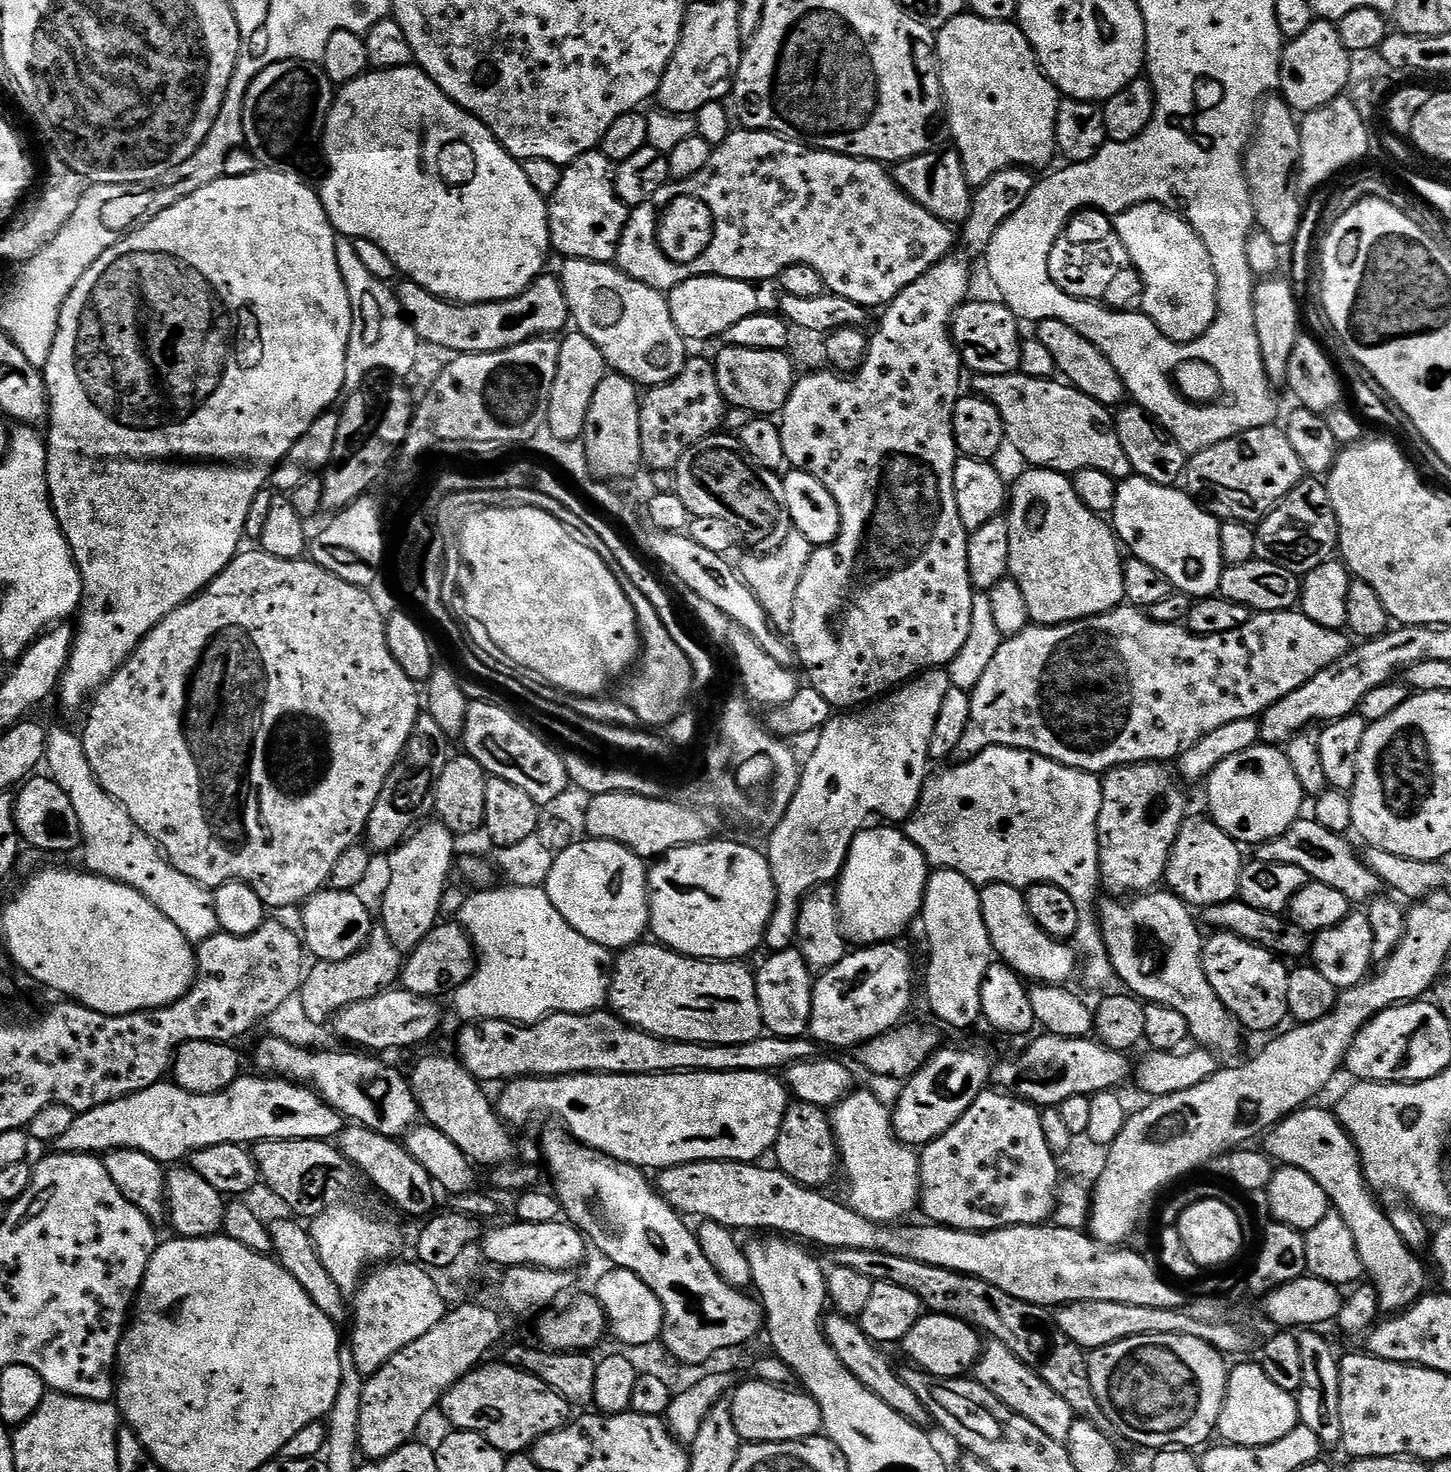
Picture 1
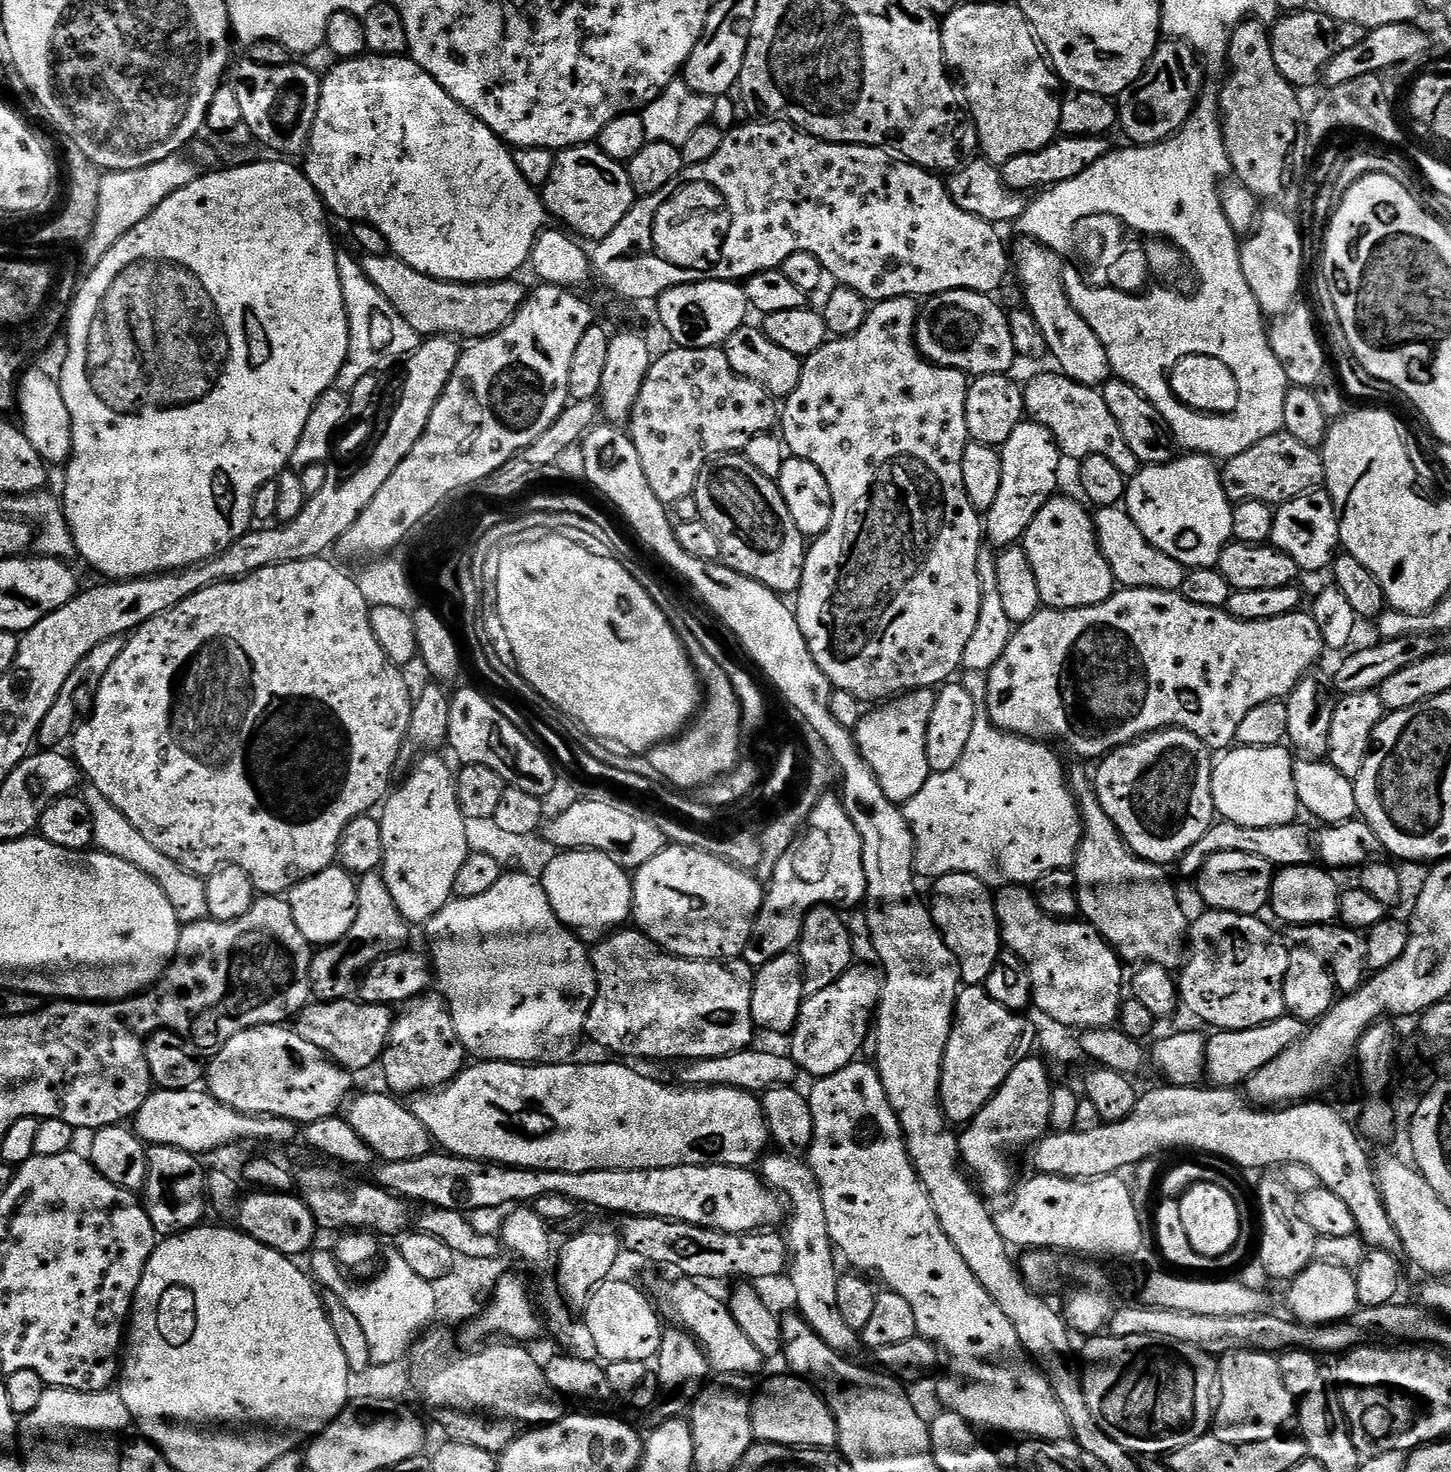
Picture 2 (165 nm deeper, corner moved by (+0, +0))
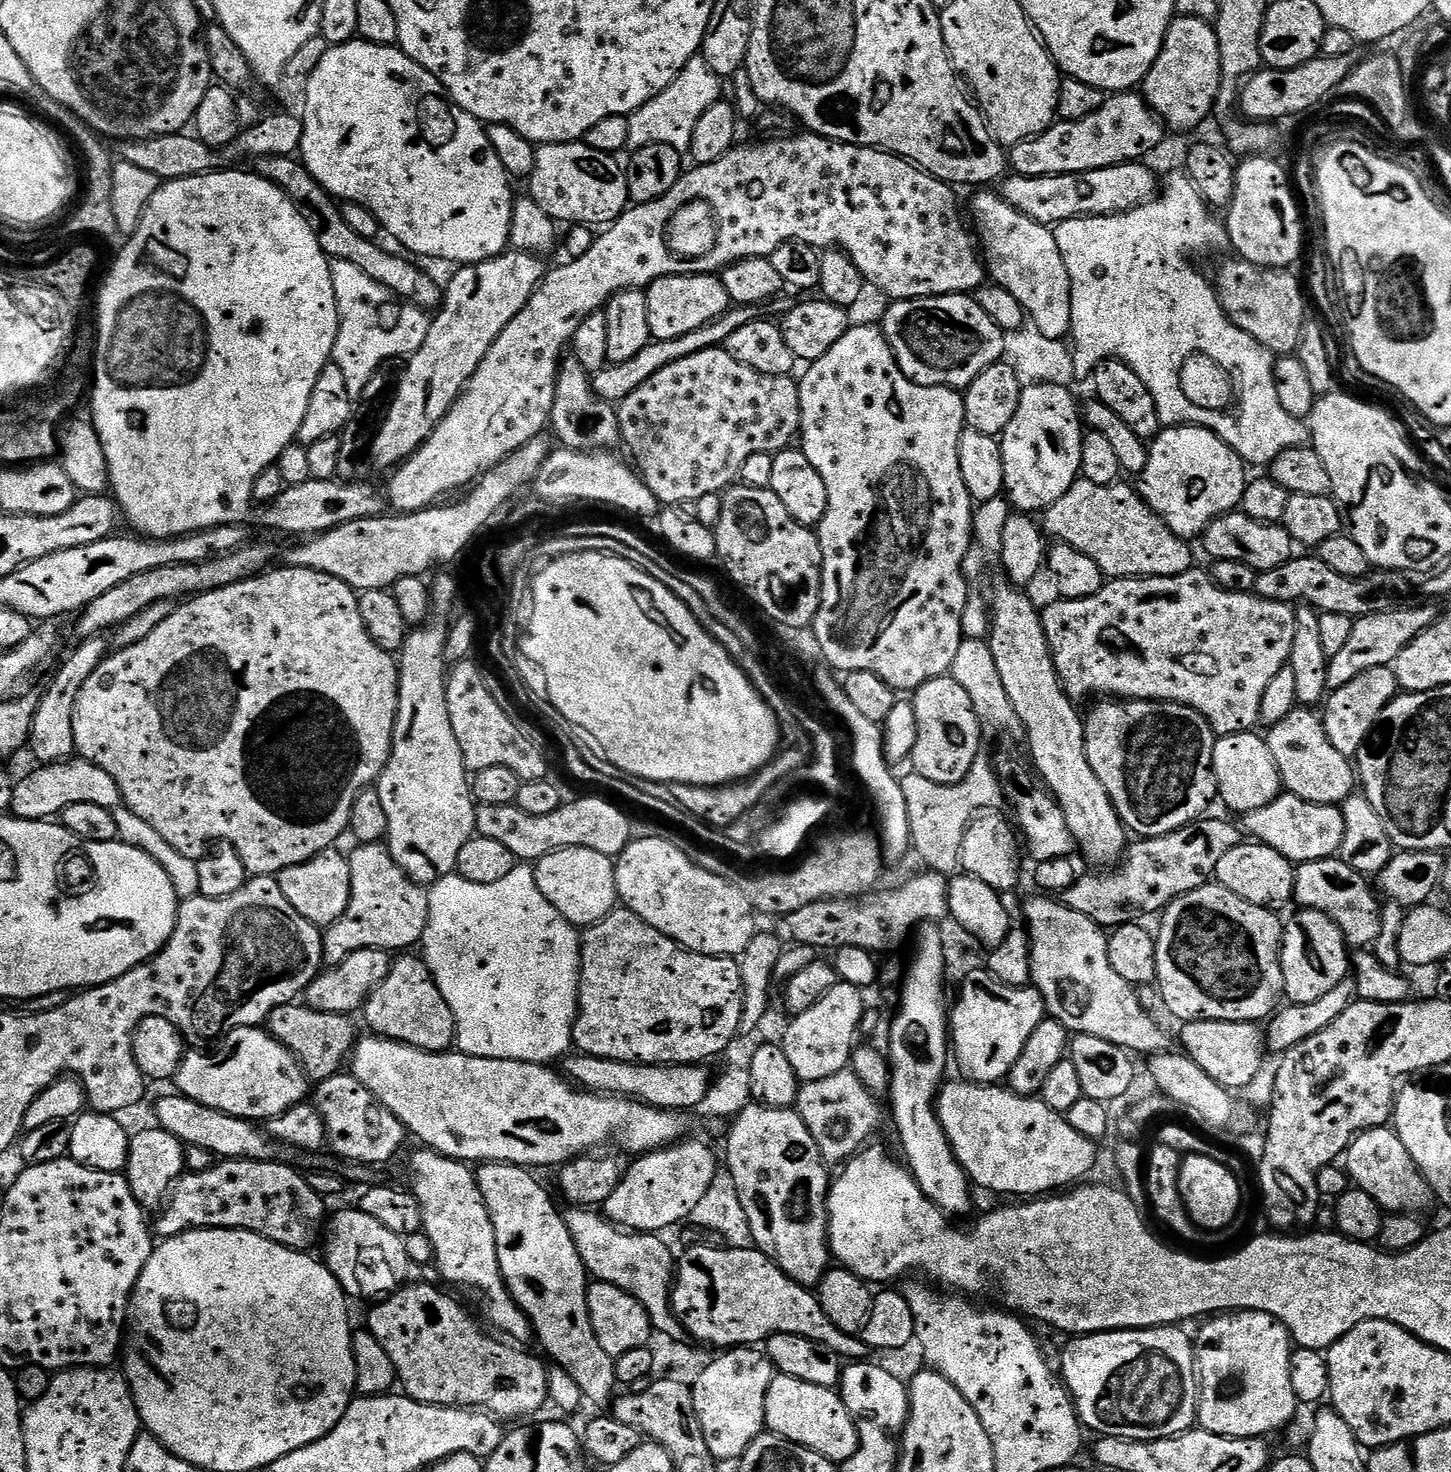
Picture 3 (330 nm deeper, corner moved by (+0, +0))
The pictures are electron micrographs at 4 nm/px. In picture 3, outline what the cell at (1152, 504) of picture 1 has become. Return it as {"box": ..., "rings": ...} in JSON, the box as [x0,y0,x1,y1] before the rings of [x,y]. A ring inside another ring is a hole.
{"box":[1138,426,1250,542],"rings":[[[1168,426],[1151,441],[1146,470],[1138,478],[1138,491],[1140,497],[1150,506],[1150,510],[1154,510],[1154,514],[1160,516],[1162,522],[1170,526],[1170,530],[1174,530],[1176,536],[1192,542],[1195,541],[1195,536],[1196,539],[1203,537],[1204,531],[1217,516],[1225,516],[1227,512],[1240,508],[1244,488],[1250,479],[1249,473],[1246,474],[1244,471],[1246,471],[1244,459],[1210,429]]]}

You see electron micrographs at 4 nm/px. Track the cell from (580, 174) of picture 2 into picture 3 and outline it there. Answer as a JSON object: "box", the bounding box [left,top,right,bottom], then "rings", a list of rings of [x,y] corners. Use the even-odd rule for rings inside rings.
{"box":[526,142,630,226],"rings":[[[583,142],[541,144],[536,150],[532,175],[526,181],[527,191],[548,217],[561,225],[607,226],[630,204],[628,174],[618,161],[616,156],[602,154]]]}

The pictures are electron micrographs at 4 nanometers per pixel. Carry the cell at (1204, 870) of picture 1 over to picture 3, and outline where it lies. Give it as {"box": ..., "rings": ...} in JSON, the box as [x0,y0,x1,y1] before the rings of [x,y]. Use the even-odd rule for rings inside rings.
{"box":[1214,842,1297,914],"rings":[[[1241,842],[1218,862],[1214,880],[1226,886],[1226,890],[1238,894],[1238,898],[1246,898],[1246,902],[1254,902],[1254,906],[1280,914],[1288,903],[1293,903],[1296,895],[1296,869],[1297,865],[1270,846],[1259,842]]]}

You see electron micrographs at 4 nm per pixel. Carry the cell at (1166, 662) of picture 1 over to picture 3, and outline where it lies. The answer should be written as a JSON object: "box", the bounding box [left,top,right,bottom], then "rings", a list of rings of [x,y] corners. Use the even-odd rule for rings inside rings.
{"box":[1040,570,1296,737],"rings":[[[1193,570],[1181,576],[1145,576],[1143,578],[1112,578],[1090,598],[1066,600],[1056,598],[1053,604],[1043,605],[1040,620],[1044,623],[1044,633],[1050,646],[1050,654],[1054,658],[1056,673],[1064,692],[1073,700],[1081,702],[1087,696],[1096,696],[1101,692],[1104,698],[1125,700],[1162,700],[1173,704],[1185,704],[1188,708],[1198,710],[1206,722],[1216,731],[1217,737],[1253,731],[1260,724],[1262,710],[1262,694],[1266,694],[1266,686],[1274,679],[1278,670],[1288,667],[1290,650],[1294,646],[1294,622],[1296,613],[1293,605],[1282,602],[1270,602],[1261,596],[1247,592],[1246,594],[1230,594],[1212,583],[1207,571]]]}

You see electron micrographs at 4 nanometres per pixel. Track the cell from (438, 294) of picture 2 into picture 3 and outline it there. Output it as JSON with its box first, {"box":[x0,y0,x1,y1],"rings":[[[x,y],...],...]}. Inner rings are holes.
{"box":[254,156,442,309],"rings":[[[264,156],[255,161],[254,171],[257,176],[278,185],[296,203],[302,218],[306,218],[306,223],[310,225],[310,230],[314,230],[314,238],[318,238],[318,246],[322,246],[329,261],[351,262],[353,266],[358,266],[358,270],[363,270],[370,278],[374,278],[374,282],[386,286],[386,290],[390,290],[395,296],[416,308],[439,309],[442,303],[441,285],[436,285],[418,265],[411,264],[416,262],[403,255],[391,256],[383,248],[383,243],[362,238],[351,226],[346,226],[346,218],[342,218],[337,201],[317,182],[314,174],[310,174],[310,170],[299,159],[291,156]]]}

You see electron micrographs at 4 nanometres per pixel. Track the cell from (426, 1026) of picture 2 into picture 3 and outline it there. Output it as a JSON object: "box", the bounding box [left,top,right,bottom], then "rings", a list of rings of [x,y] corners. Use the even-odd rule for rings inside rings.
{"box":[362,954,456,1052],"rings":[[[400,954],[395,957],[386,978],[368,996],[362,1009],[362,1017],[371,1031],[386,1040],[397,1040],[423,1052],[447,1052],[456,1042],[456,1019],[438,990],[432,972],[416,954]]]}

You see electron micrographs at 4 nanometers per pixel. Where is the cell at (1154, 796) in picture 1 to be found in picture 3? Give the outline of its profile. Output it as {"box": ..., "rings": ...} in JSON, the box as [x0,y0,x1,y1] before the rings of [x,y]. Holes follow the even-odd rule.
{"box":[1084,700,1217,838],"rings":[[[1125,700],[1123,702],[1100,702],[1092,713],[1087,713],[1084,722],[1084,741],[1086,742],[1086,758],[1090,758],[1090,766],[1094,770],[1094,774],[1098,774],[1098,782],[1102,782],[1102,786],[1106,786],[1106,794],[1114,802],[1114,806],[1120,815],[1120,821],[1124,823],[1125,829],[1129,833],[1135,834],[1140,838],[1150,836],[1165,836],[1174,830],[1184,828],[1193,820],[1199,820],[1205,815],[1204,812],[1212,804],[1212,799],[1217,799],[1216,791],[1216,775],[1212,767],[1214,766],[1214,746],[1217,742],[1216,731],[1210,726],[1210,722],[1206,722],[1206,718],[1202,718],[1202,714],[1198,714],[1198,710],[1188,708],[1185,704],[1173,704],[1162,700]]]}

